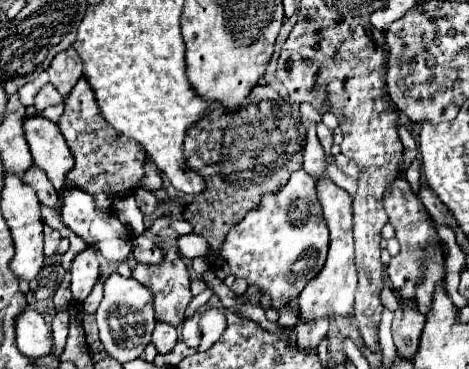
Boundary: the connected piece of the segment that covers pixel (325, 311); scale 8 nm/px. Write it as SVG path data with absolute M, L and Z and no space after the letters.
M323 177L317 181L317 193L323 207L323 217L329 227L331 243L329 243L329 255L327 263L321 269L317 277L313 277L305 289L299 295L299 321L313 321L321 317L331 317L335 313L339 315L351 315L353 313L353 301L355 301L355 289L357 289L357 271L353 265L353 219L351 219L351 197L347 191L337 187L331 179Z

